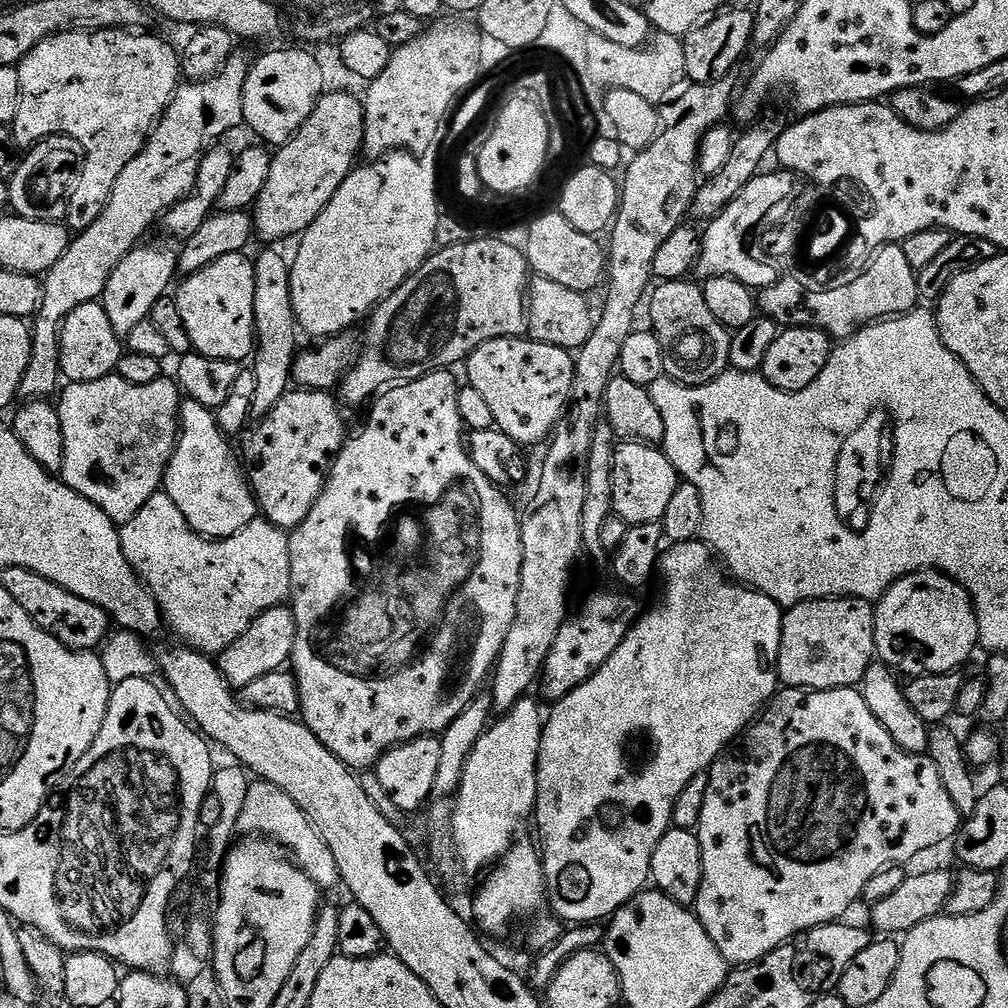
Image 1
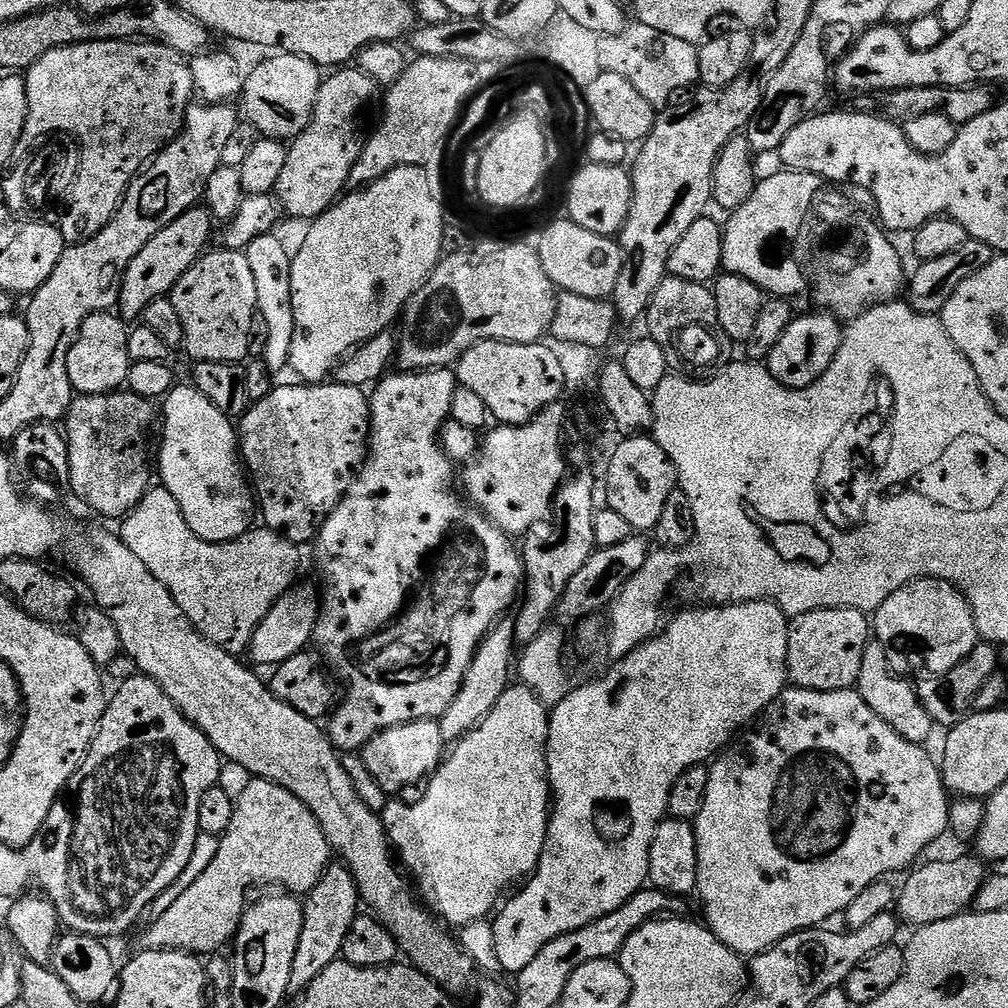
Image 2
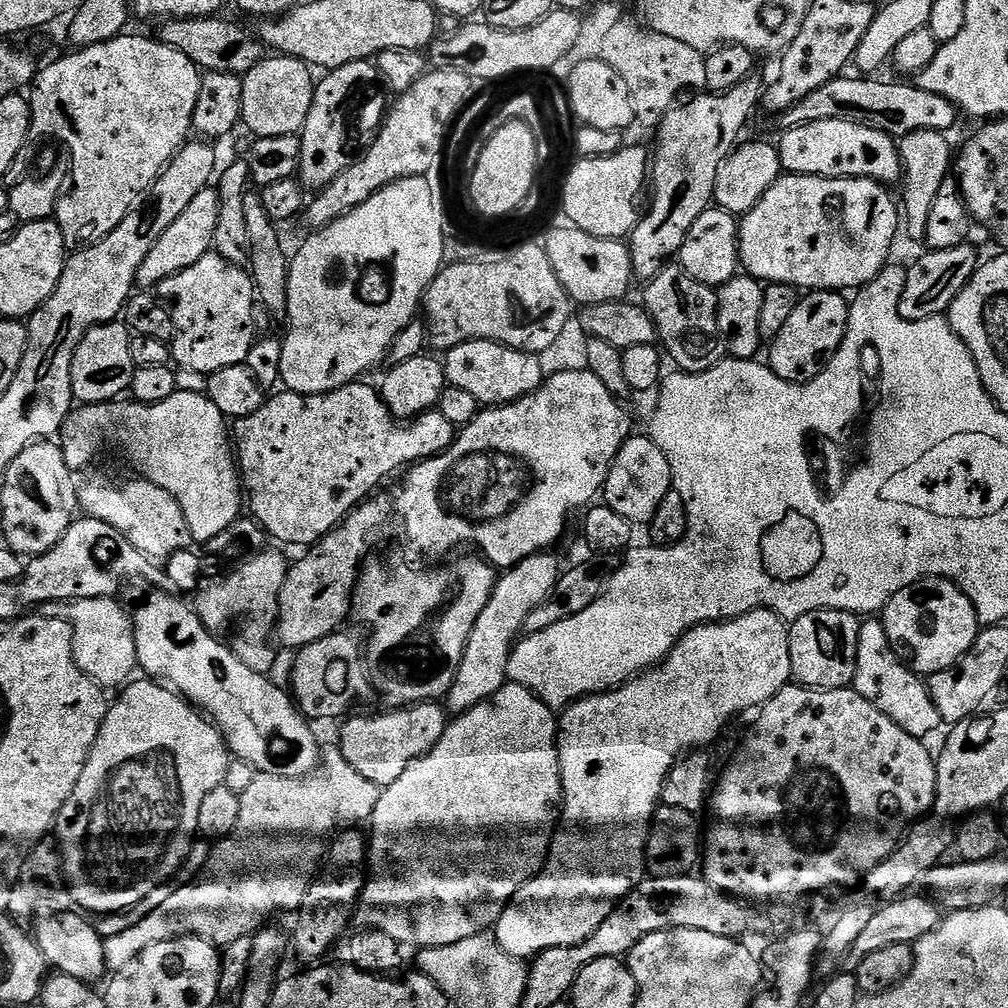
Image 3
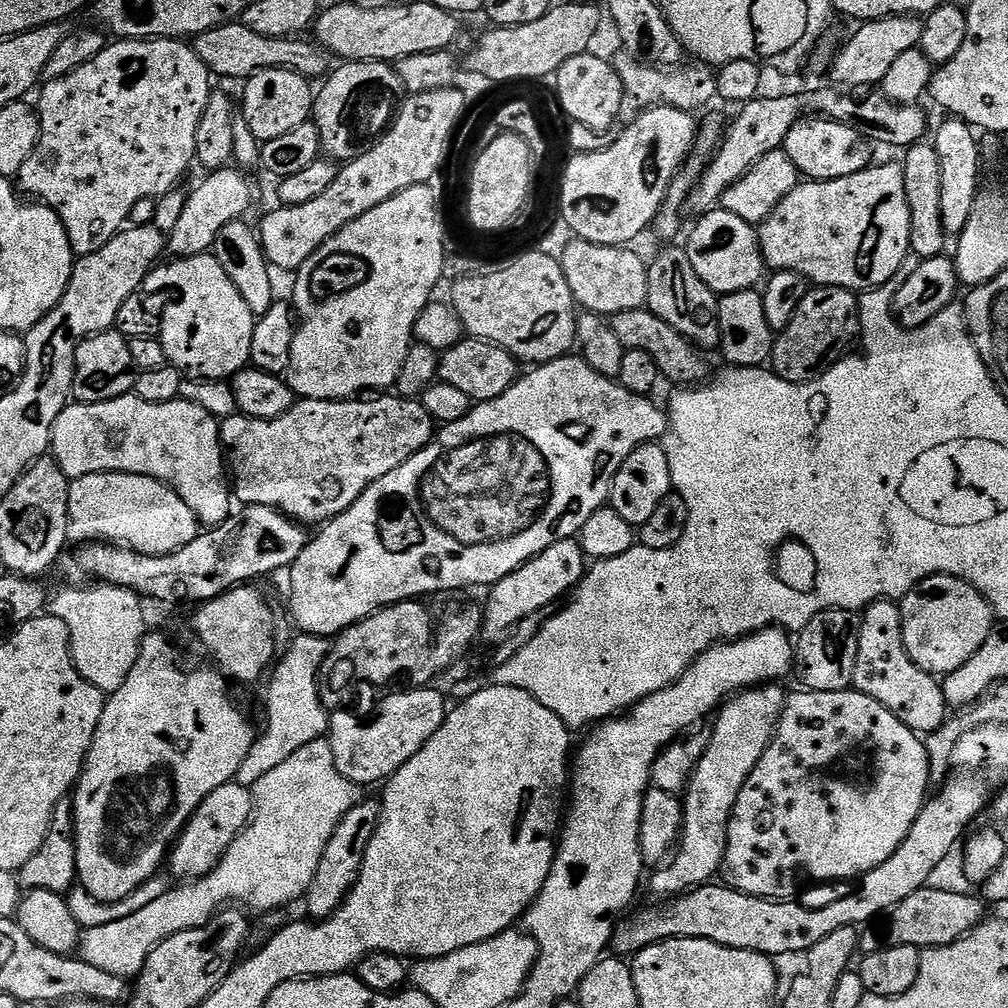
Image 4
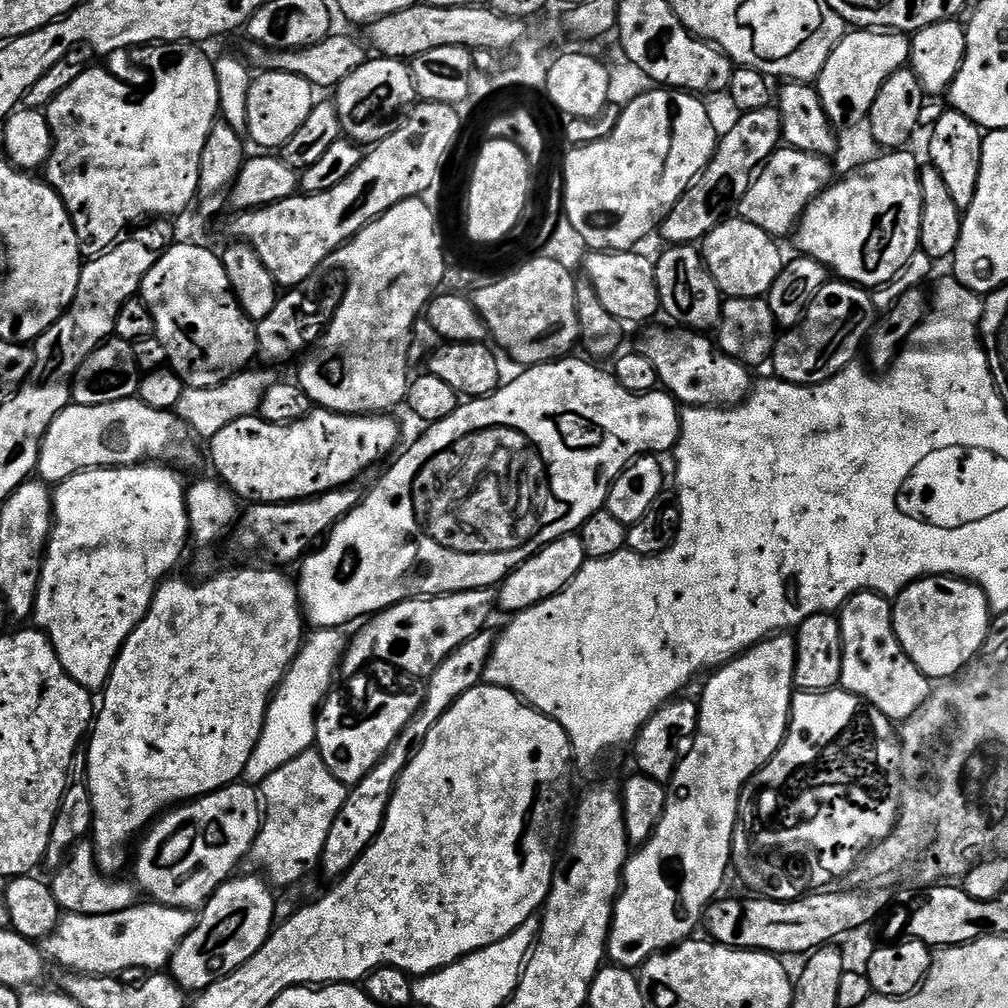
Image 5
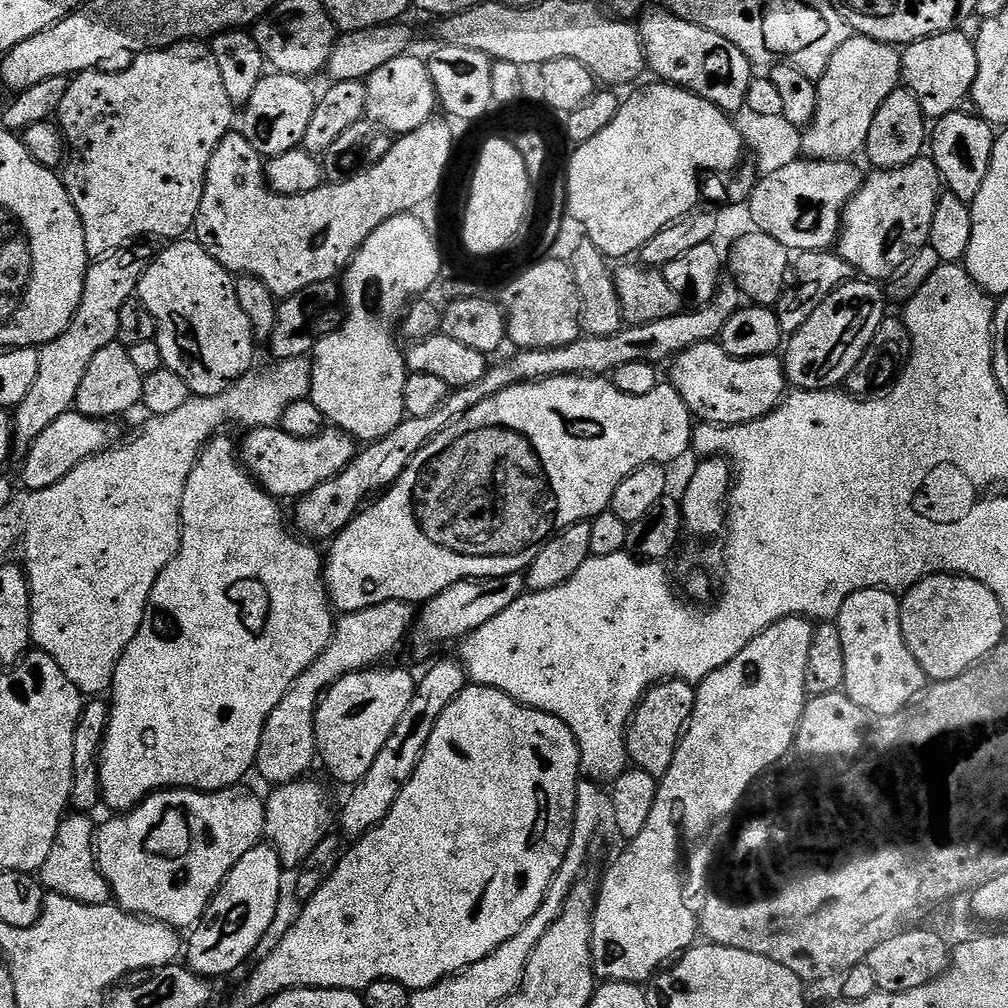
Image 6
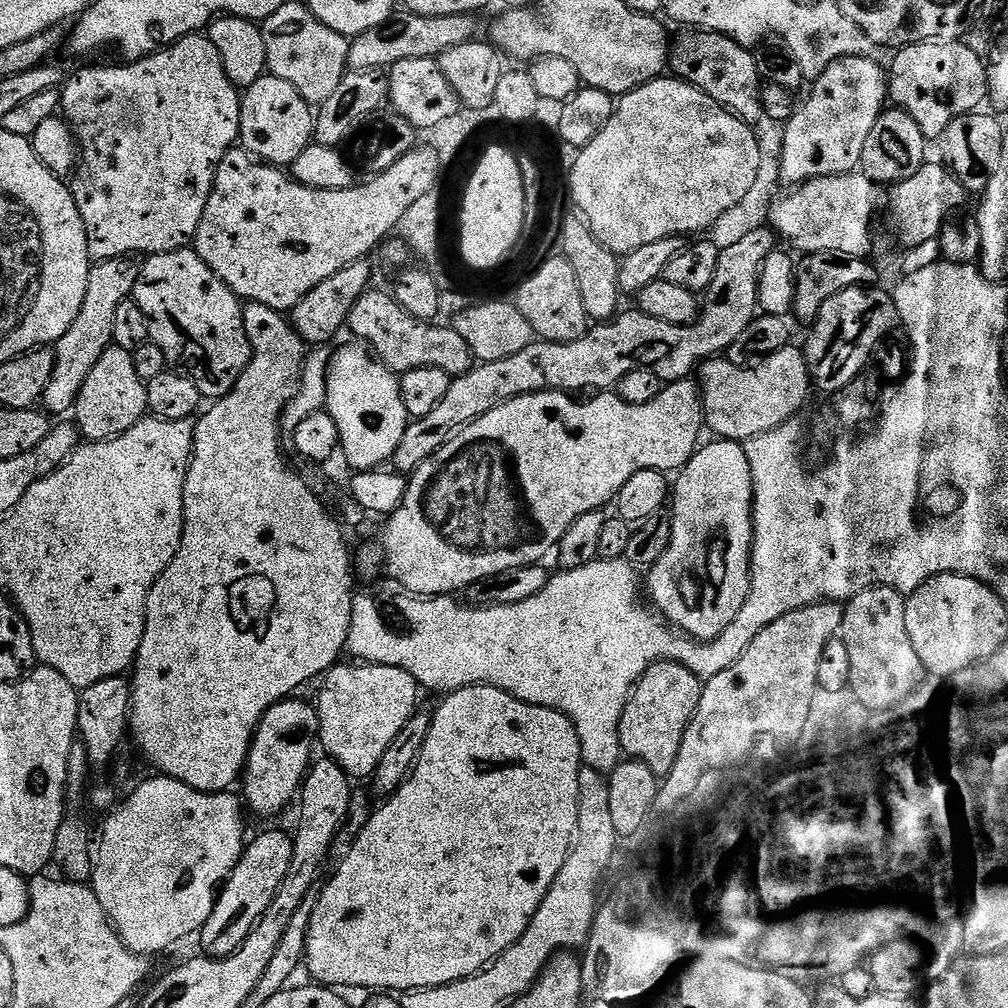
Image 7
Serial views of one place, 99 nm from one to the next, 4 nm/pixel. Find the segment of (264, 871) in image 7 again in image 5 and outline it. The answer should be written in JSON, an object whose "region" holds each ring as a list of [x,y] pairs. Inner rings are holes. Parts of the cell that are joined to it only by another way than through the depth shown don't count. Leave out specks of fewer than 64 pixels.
{"region":[[[233,875],[210,897],[202,909],[202,915],[197,919],[196,928],[190,930],[188,937],[172,955],[170,975],[180,983],[185,993],[199,994],[214,981],[238,970],[238,966],[262,950],[277,923],[277,897],[267,879],[259,875],[240,875]]]}

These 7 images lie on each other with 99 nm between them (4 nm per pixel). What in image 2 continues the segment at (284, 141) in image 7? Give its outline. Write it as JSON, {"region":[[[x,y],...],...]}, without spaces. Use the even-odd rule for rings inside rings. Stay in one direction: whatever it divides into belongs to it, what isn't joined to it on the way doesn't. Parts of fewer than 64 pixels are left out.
{"region":[[[272,54],[269,57],[252,73],[247,73],[242,93],[244,112],[261,137],[288,142],[304,133],[314,114],[322,72],[313,60],[301,56]]]}

